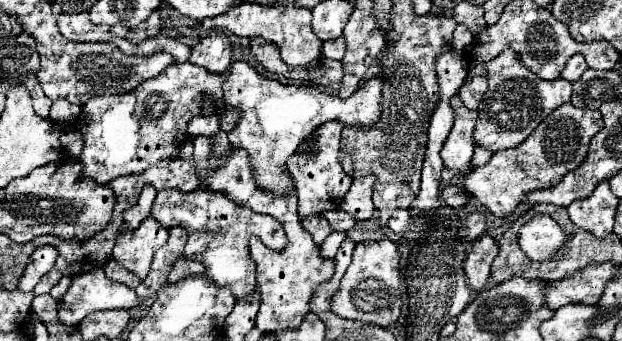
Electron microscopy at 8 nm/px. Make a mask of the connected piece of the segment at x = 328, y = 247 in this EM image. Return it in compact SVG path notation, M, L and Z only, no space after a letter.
M332 232L332 234L322 242L322 256L324 256L324 258L334 258L336 252L338 252L338 248L340 248L340 244L342 244L346 238L348 238L346 232Z

